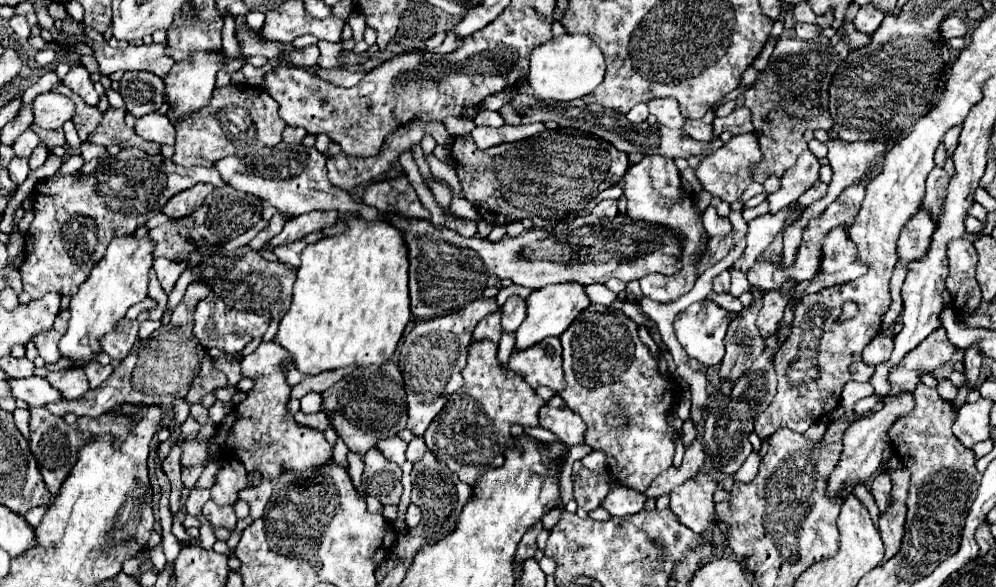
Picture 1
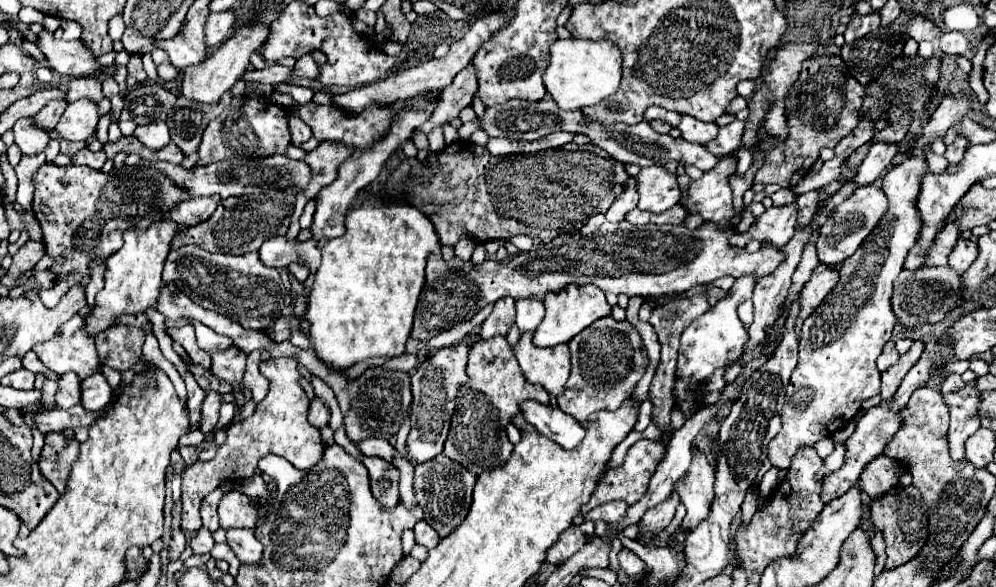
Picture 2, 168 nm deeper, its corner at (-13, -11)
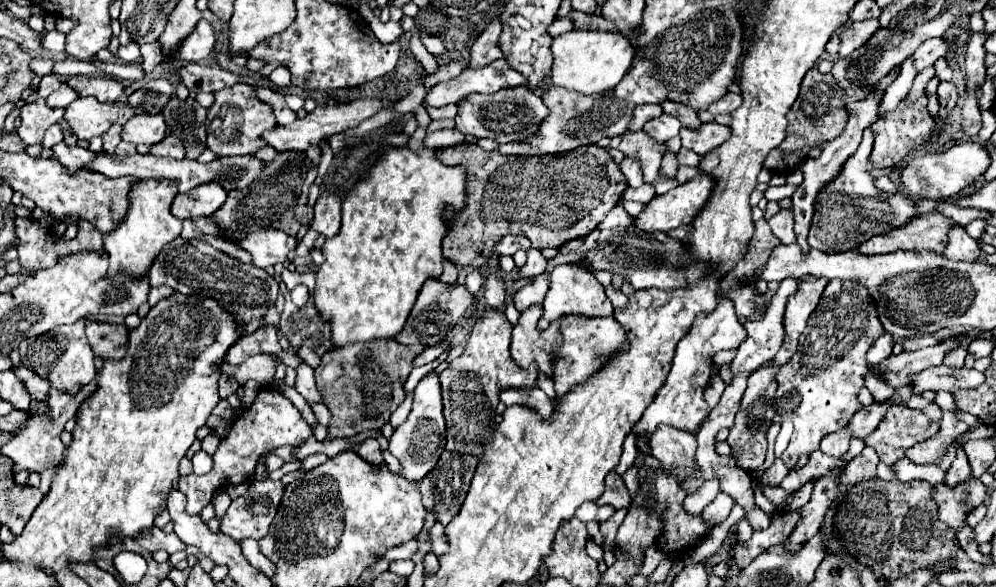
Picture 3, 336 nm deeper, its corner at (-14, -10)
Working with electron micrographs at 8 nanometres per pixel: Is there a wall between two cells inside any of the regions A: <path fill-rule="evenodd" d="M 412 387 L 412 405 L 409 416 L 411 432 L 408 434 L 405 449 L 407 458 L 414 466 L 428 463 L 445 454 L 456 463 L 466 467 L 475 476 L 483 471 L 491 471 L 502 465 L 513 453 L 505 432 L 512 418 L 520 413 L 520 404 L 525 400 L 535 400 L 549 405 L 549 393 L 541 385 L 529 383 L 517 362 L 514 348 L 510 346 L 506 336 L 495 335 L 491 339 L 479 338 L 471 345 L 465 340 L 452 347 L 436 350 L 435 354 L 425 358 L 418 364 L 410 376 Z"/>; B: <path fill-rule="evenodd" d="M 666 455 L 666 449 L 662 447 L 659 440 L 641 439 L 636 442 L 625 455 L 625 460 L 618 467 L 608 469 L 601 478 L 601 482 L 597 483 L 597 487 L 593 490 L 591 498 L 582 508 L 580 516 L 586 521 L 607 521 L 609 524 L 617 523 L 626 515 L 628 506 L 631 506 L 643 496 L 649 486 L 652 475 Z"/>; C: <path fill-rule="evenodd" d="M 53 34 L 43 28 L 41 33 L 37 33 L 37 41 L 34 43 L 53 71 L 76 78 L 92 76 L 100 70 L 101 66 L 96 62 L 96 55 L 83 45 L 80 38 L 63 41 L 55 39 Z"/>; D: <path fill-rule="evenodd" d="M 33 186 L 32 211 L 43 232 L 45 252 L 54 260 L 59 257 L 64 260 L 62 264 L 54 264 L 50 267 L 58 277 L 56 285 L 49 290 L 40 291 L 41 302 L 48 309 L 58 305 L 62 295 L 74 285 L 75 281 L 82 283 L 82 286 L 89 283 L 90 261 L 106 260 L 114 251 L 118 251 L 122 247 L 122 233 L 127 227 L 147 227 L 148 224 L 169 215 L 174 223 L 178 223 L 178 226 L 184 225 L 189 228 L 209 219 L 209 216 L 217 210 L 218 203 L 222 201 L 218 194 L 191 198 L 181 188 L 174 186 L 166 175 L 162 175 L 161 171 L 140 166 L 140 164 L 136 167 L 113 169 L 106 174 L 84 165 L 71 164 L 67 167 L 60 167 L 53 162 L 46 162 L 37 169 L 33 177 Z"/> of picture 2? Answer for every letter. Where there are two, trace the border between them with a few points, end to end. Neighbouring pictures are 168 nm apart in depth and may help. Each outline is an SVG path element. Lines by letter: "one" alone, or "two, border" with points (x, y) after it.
A: two, border (470, 345), (465, 364), (467, 378), (456, 393), (442, 453)
B: two, border (628, 505), (623, 501), (610, 500), (591, 508), (582, 516)
C: one
D: two, border (192, 198), (180, 200), (168, 212), (169, 214)

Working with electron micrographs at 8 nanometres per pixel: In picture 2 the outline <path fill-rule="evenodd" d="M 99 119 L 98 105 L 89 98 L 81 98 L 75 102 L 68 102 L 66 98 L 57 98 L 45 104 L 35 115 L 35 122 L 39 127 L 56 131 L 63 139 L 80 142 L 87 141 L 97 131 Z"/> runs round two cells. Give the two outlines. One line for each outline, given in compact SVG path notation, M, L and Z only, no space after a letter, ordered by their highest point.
M57 98L45 104L43 108L35 115L36 124L50 131L54 131L55 125L61 119L61 115L68 105L66 98Z
M81 98L68 102L54 131L63 139L85 142L97 131L99 119L97 103L89 98Z

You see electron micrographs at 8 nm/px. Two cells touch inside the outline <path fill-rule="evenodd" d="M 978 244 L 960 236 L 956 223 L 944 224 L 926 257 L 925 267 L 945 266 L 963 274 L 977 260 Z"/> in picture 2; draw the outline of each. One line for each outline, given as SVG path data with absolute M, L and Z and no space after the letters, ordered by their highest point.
M956 223L944 224L940 234L936 235L933 245L926 257L925 267L948 265L948 258L953 247L957 244L960 233Z
M959 236L957 238L957 244L949 254L949 267L953 268L959 274L965 273L973 262L977 260L978 252L979 248L977 243Z

